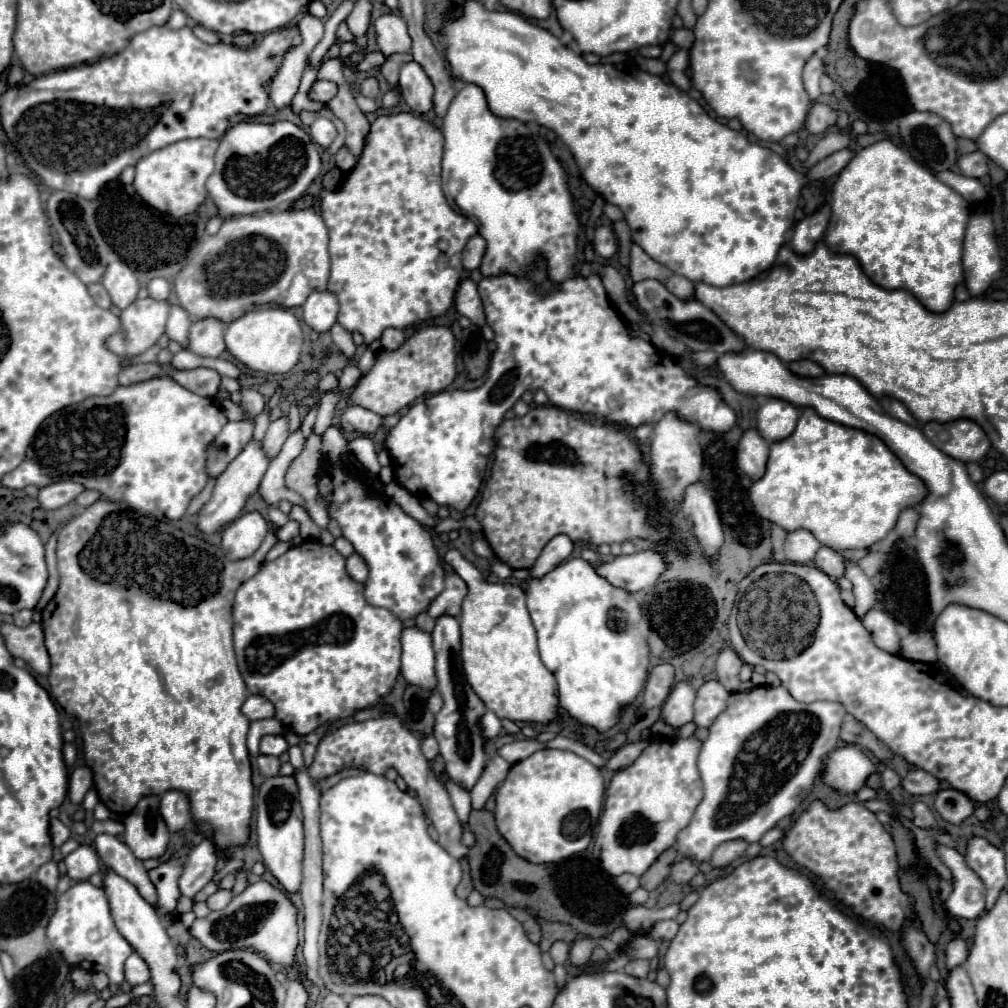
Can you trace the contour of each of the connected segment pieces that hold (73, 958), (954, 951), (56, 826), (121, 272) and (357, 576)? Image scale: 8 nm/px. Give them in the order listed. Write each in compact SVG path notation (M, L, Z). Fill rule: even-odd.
M76 882L64 894L56 898L56 912L52 914L46 936L50 938L56 952L60 952L68 964L94 972L106 972L110 978L110 992L112 996L120 990L124 982L124 962L134 952L132 946L122 938L116 930L114 920L110 916L110 906L106 892L90 882Z
M956 936L956 938L948 944L948 950L946 950L946 970L956 968L956 966L962 964L966 958L968 958L968 944L966 944L960 936Z
M52 818L52 842L56 848L60 848L70 838L70 828L64 826L58 818Z
M112 262L106 268L106 272L102 276L102 286L108 290L112 304L118 308L126 308L128 304L132 304L132 300L136 300L138 288L140 288L134 272L124 262Z
M352 554L346 558L346 572L356 582L364 582L368 578L368 566L364 564L364 560L360 560L360 554Z

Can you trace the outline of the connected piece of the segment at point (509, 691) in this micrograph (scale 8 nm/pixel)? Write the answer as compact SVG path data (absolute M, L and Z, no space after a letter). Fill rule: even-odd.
M456 548L446 552L444 562L468 584L468 596L462 602L460 632L464 674L472 690L498 718L532 724L560 722L556 678L540 660L536 630L526 608L524 590L508 582L486 582Z

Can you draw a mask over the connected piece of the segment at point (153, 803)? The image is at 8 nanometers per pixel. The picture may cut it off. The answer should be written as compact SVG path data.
M146 796L134 812L124 818L124 842L138 860L160 858L166 852L170 834L158 812L160 796Z

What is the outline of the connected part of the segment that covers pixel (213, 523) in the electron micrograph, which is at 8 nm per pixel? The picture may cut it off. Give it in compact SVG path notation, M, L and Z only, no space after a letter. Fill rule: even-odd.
M250 442L238 456L236 460L232 460L232 464L226 468L226 472L216 480L214 484L214 490L212 490L212 496L210 500L200 508L198 512L198 520L196 520L196 528L204 534L214 534L216 530L228 526L230 522L234 522L240 514L242 514L242 508L244 504L248 502L248 498L258 490L260 486L260 480L268 468L270 460L264 456L264 450L262 450L262 444L260 442Z

